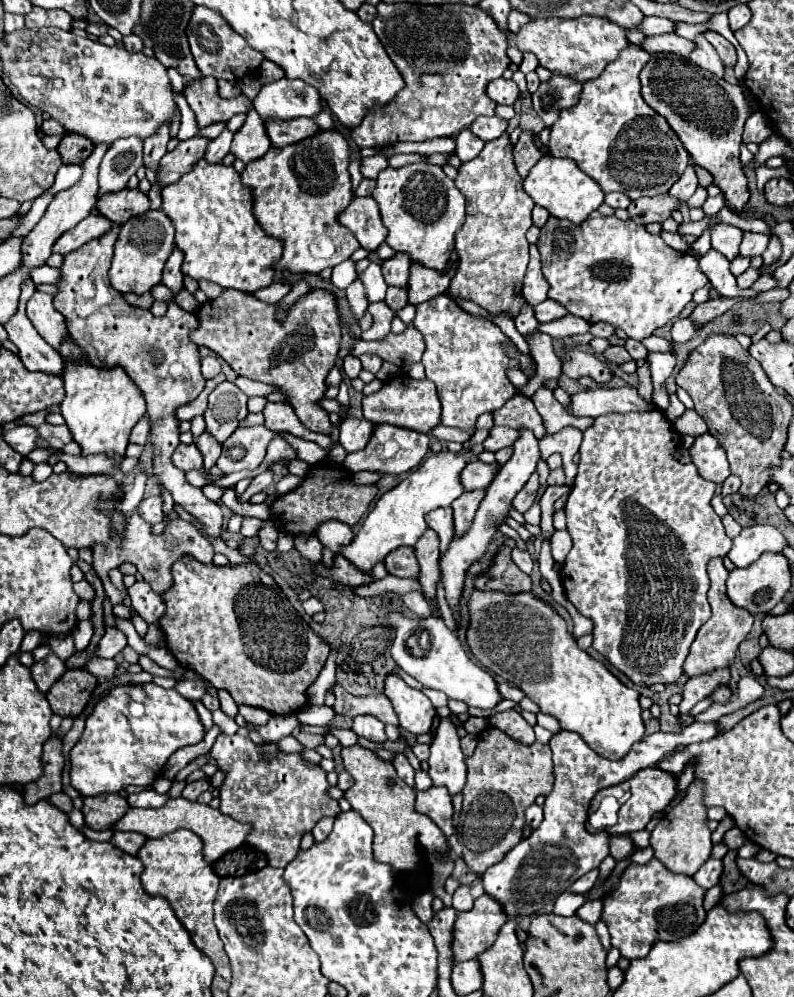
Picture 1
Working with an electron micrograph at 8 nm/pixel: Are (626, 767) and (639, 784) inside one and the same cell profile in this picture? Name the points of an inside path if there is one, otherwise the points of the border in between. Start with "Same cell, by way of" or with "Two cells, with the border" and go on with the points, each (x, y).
Two cells, with the border (615, 785), (630, 779), (630, 777), (634, 777), (634, 775), (638, 774), (638, 771), (651, 767)

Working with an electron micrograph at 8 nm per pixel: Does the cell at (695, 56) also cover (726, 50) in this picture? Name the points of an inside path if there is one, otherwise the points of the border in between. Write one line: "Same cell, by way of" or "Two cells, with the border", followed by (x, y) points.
Two cells, with the border (704, 34), (704, 37), (718, 52), (726, 69)

